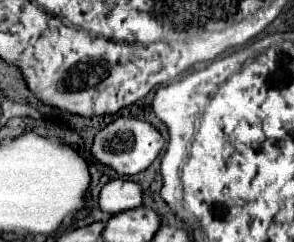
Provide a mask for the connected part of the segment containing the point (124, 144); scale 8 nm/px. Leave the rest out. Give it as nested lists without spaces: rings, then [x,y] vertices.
[[[118,117],[104,129],[100,129],[94,137],[94,143],[90,147],[90,153],[106,167],[114,169],[120,175],[134,175],[144,171],[162,151],[164,137],[148,123],[134,117]]]

